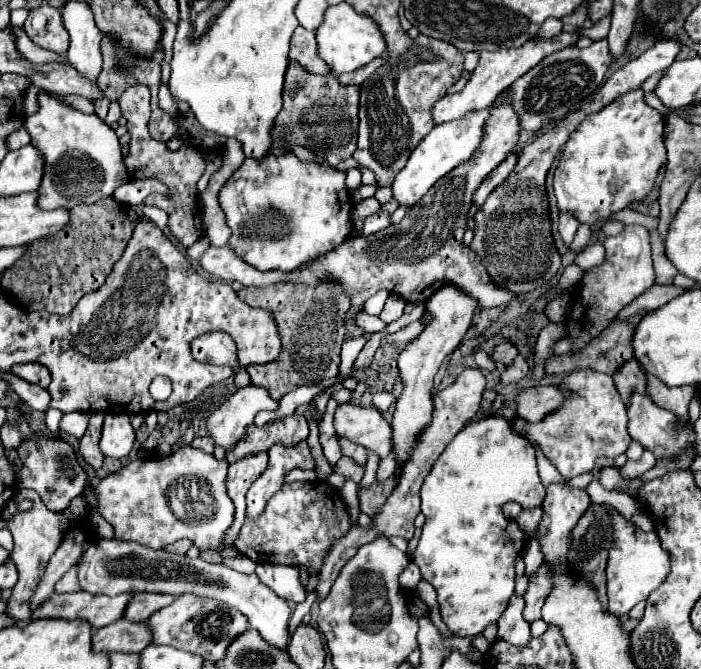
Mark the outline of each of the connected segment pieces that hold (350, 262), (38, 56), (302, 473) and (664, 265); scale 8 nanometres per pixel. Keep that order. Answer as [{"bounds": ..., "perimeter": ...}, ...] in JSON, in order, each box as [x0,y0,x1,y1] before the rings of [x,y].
[{"bounds":[199,92,521,308],"perimeter":[[[503,92],[497,96],[497,100],[491,106],[491,114],[485,122],[483,138],[479,144],[479,150],[475,150],[473,158],[463,162],[463,166],[457,166],[451,170],[451,174],[445,174],[431,186],[431,190],[409,208],[407,216],[399,224],[391,224],[385,230],[377,232],[375,236],[357,236],[353,240],[343,242],[335,250],[315,258],[313,262],[307,262],[299,266],[297,270],[289,274],[275,272],[259,272],[247,262],[243,262],[229,246],[215,248],[209,246],[207,252],[199,258],[199,264],[205,272],[209,272],[213,278],[219,278],[223,282],[241,282],[243,286],[269,286],[275,282],[303,282],[309,286],[317,286],[317,282],[333,278],[345,286],[345,290],[351,296],[353,306],[365,304],[367,298],[371,298],[377,290],[387,288],[395,294],[403,296],[409,302],[425,302],[437,288],[455,282],[467,290],[475,300],[481,302],[483,308],[497,308],[505,306],[516,296],[497,286],[477,260],[477,256],[461,244],[461,238],[467,228],[467,212],[473,204],[473,194],[477,186],[483,182],[483,178],[503,162],[503,158],[515,148],[521,132],[519,114],[515,114],[509,92]]]},{"bounds":[13,26,67,64],"perimeter":[[[13,26],[13,36],[15,36],[15,42],[17,42],[17,48],[19,48],[21,56],[23,56],[25,60],[29,60],[31,64],[45,64],[45,62],[67,64],[67,58],[65,58],[65,56],[59,56],[59,54],[55,54],[55,52],[47,52],[47,50],[35,46],[33,42],[29,42],[23,28]]]},{"bounds":[285,470,317,482],"perimeter":[[[293,470],[285,476],[285,482],[295,482],[295,480],[317,480],[315,470]]]},{"bounds":[649,230,677,284],"perimeter":[[[651,230],[649,238],[651,238],[651,250],[653,250],[653,266],[655,266],[655,272],[657,272],[655,284],[673,284],[673,278],[675,278],[677,270],[665,258],[665,248],[663,248],[663,240],[661,240],[659,232]]]}]

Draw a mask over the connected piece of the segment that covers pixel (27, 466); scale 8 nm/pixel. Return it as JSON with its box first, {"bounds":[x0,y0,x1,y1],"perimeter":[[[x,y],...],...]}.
{"bounds":[17,434,87,512],"perimeter":[[[35,434],[35,438],[23,444],[17,452],[23,462],[23,470],[19,470],[19,486],[35,490],[51,512],[65,512],[71,500],[85,490],[87,474],[79,466],[73,448],[67,442],[53,440],[51,436]]]}

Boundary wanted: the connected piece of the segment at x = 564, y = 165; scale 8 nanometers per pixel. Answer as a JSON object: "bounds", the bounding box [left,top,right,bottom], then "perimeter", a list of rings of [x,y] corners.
{"bounds":[553,90,667,226],"perimeter":[[[643,90],[627,92],[615,98],[615,102],[603,106],[603,110],[589,114],[577,126],[575,134],[571,134],[571,138],[567,140],[559,166],[555,168],[553,188],[555,188],[559,212],[569,212],[579,222],[591,226],[593,222],[601,218],[609,218],[613,212],[627,208],[633,200],[643,200],[653,190],[657,172],[661,164],[667,160],[665,144],[663,144],[663,128],[665,128],[665,118],[655,108],[645,104]]]}

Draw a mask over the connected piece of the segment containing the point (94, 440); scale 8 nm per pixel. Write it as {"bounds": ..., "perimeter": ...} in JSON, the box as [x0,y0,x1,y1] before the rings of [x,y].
{"bounds":[79,414,103,470],"perimeter":[[[91,414],[87,432],[85,432],[83,438],[79,440],[79,452],[81,452],[81,456],[83,456],[85,462],[87,462],[89,466],[93,466],[95,470],[99,470],[101,464],[103,464],[103,454],[101,454],[101,450],[99,450],[101,424],[103,424],[103,414]]]}

